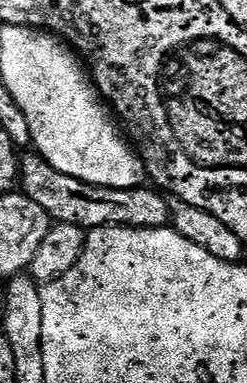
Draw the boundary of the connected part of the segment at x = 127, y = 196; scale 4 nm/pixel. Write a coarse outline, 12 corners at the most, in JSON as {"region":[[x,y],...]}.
{"region":[[20,161],[19,187],[56,224],[167,228],[150,186],[107,188]]}

